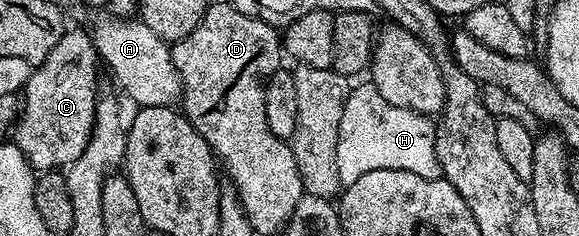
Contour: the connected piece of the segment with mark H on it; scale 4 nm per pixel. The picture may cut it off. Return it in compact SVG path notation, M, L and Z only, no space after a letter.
M371 82L349 91L339 125L338 174L341 185L348 185L370 171L394 168L414 172L423 178L439 178L436 155L436 127L433 119L410 109L386 102Z

